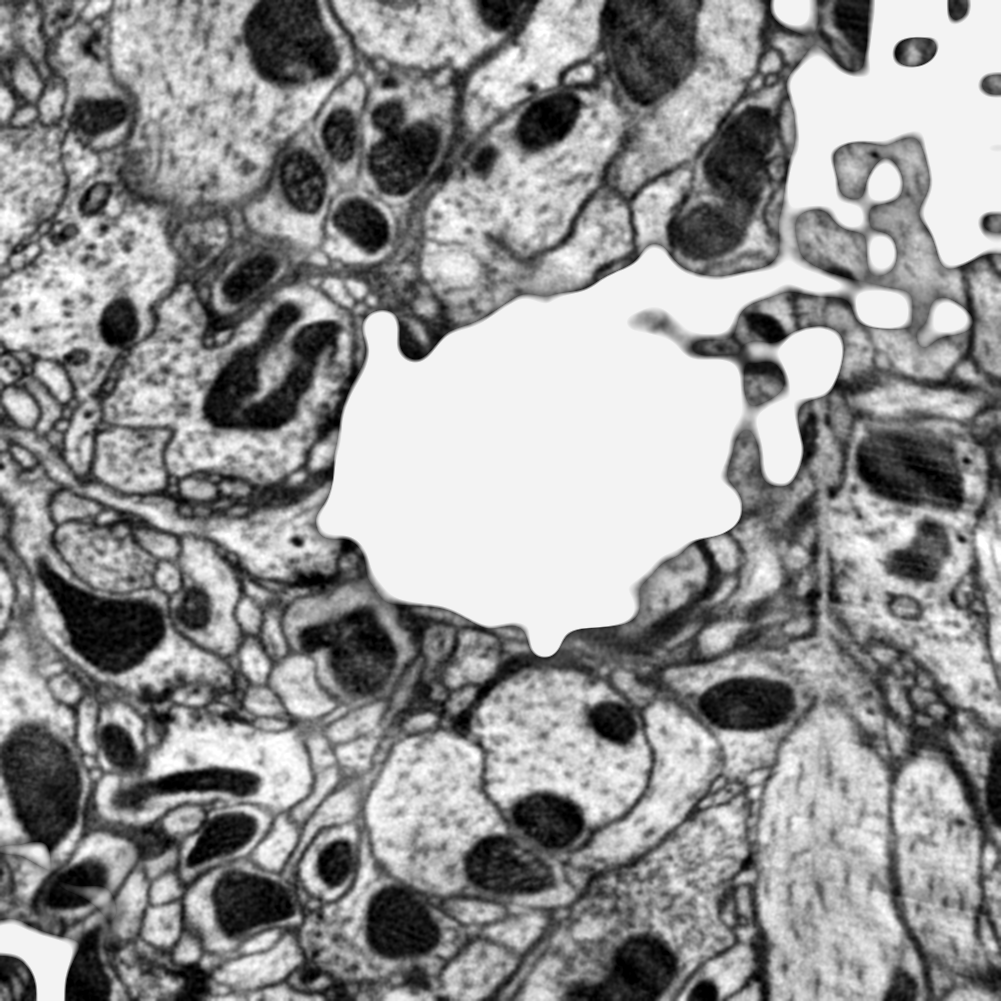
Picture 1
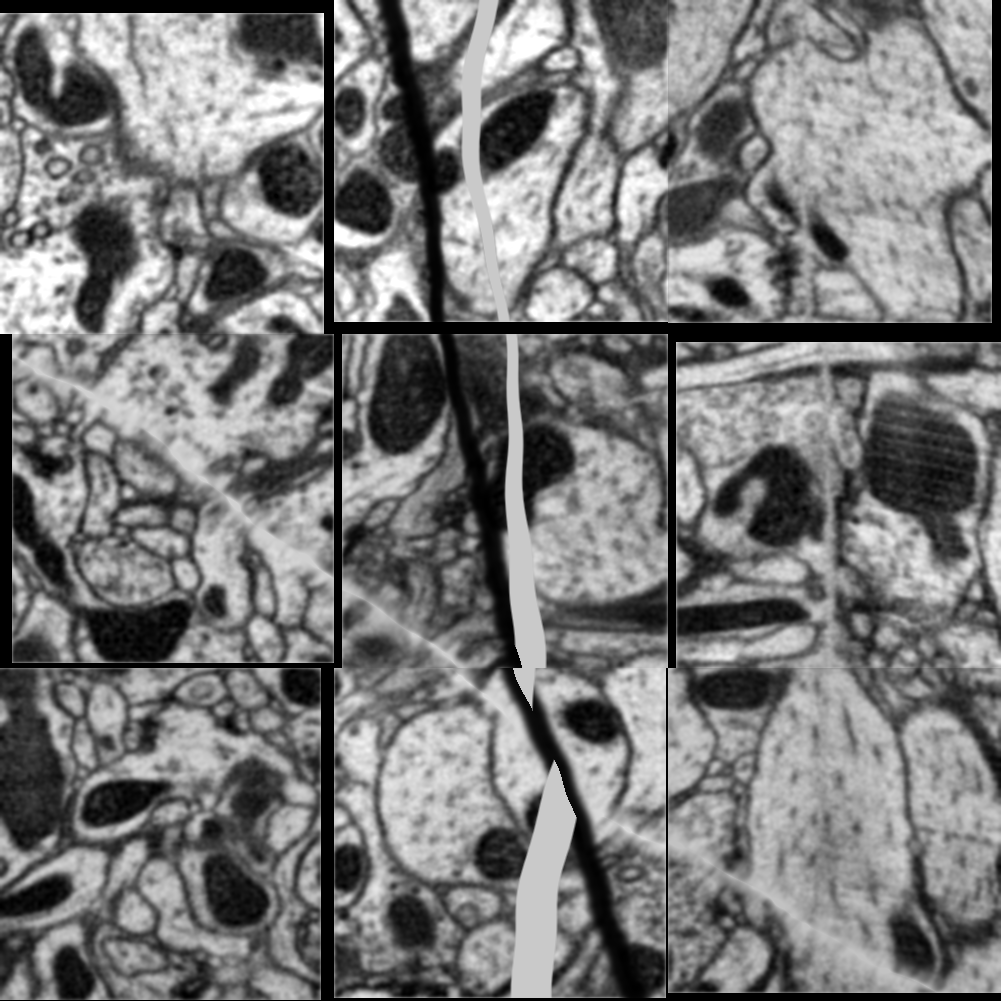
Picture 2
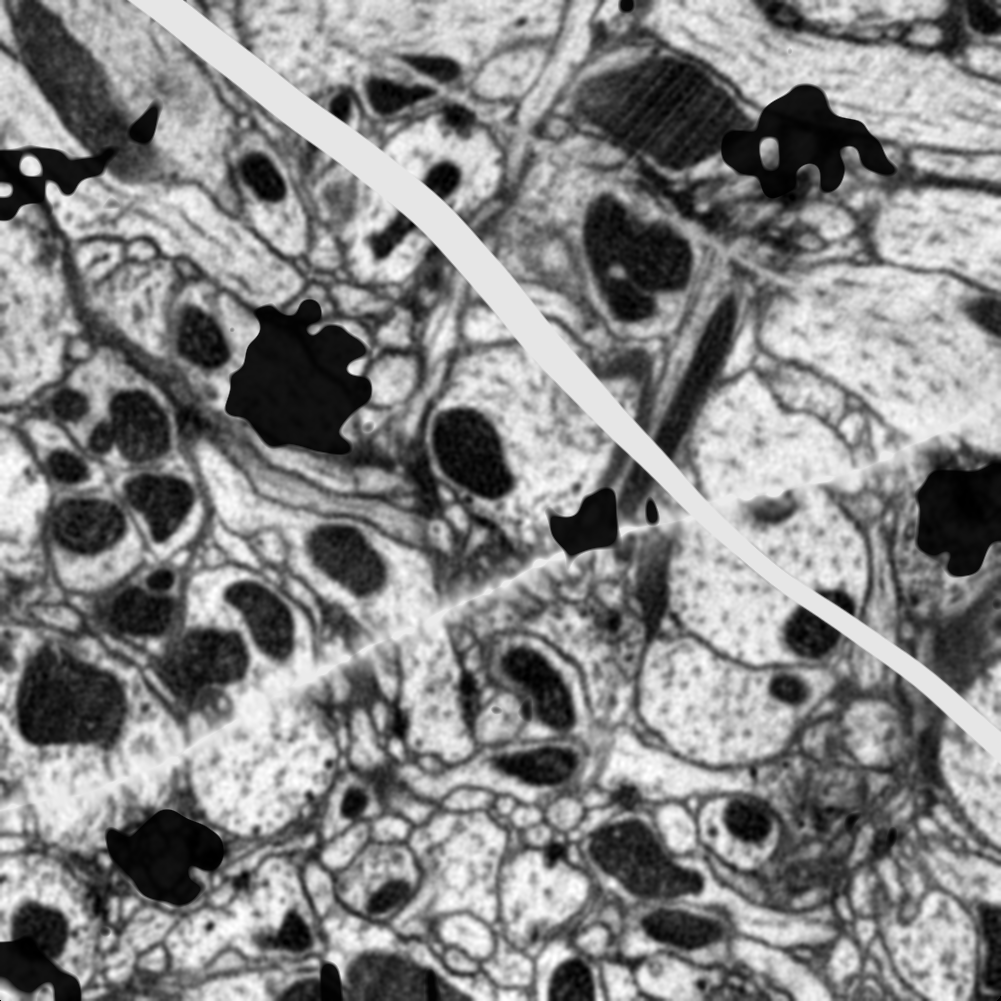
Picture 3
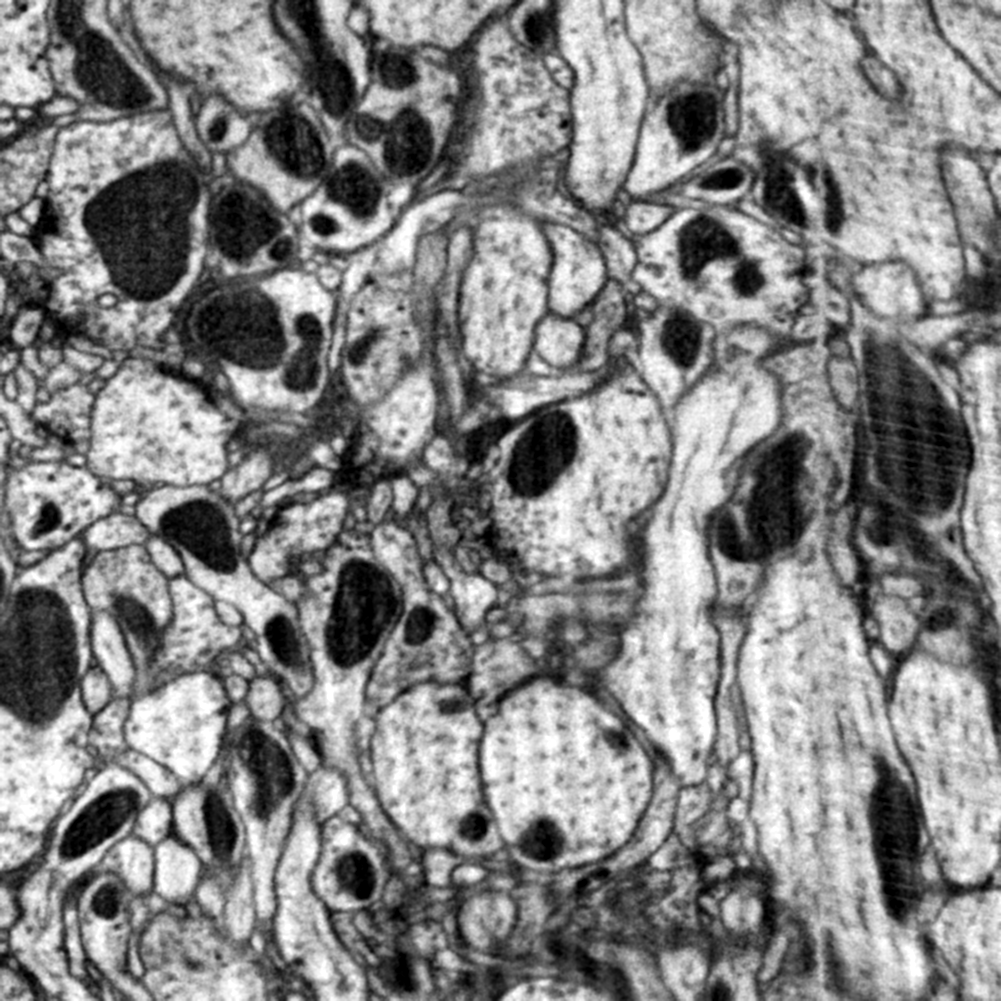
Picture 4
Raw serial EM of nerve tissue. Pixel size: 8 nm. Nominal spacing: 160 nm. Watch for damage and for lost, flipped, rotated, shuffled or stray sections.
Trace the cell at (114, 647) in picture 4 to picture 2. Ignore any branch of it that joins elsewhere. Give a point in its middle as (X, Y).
(107, 709)

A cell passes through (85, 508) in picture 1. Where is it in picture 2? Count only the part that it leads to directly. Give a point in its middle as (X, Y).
(140, 514)

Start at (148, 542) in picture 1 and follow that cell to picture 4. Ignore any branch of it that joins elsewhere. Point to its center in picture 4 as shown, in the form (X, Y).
(111, 533)

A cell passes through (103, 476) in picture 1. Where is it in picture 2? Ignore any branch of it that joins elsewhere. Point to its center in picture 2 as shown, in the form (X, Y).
(136, 468)

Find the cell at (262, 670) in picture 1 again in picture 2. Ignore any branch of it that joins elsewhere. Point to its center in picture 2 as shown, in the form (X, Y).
(265, 635)

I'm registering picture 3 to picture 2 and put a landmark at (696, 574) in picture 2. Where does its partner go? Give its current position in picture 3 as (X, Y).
(659, 354)

